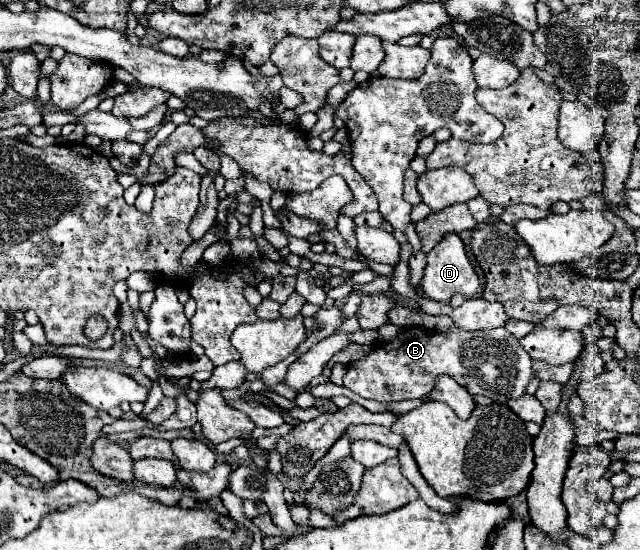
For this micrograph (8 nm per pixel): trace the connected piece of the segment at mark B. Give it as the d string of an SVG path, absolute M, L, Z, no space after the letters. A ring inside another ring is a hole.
M420 326L400 328L395 339L374 348L366 358L348 364L344 386L362 398L378 402L422 398L432 392L434 376L448 374L470 394L488 396L494 402L508 402L526 392L534 376L532 358L506 330L436 330Z

